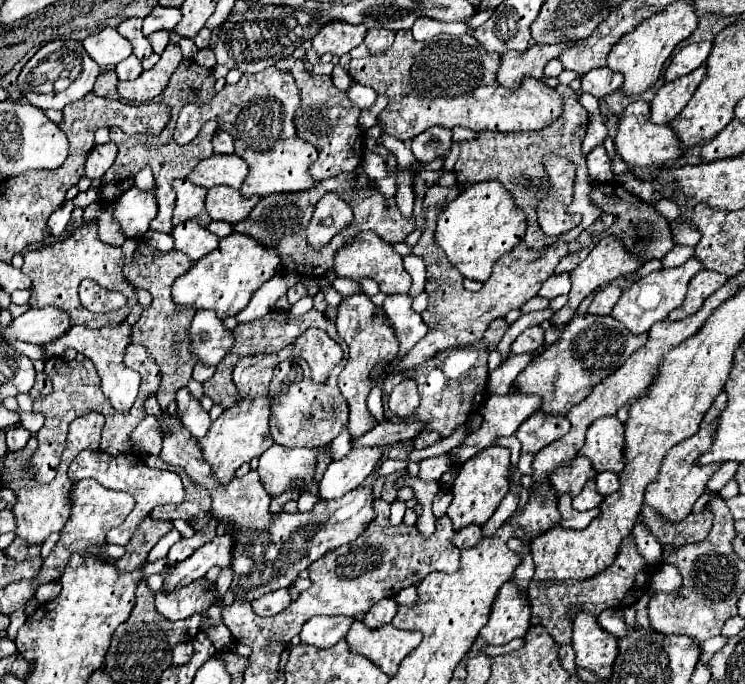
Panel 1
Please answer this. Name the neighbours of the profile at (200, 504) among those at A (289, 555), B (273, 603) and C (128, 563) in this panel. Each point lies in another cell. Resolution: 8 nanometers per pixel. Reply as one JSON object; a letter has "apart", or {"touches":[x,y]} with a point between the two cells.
{"A":{"touches":[196,483]},"B":"apart","C":{"touches":[159,519]}}

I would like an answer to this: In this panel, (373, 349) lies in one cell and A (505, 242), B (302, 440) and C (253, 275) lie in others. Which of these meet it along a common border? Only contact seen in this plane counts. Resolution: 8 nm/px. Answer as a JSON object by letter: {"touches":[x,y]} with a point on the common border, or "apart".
{"A":"apart","B":{"touches":[338,384]},"C":"apart"}

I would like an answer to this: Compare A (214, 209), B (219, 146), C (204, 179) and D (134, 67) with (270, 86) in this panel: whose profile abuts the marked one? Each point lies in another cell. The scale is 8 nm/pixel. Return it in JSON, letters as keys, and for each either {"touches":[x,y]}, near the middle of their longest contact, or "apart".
{"A":{"touches":[248,196]},"B":{"touches":[231,138]},"C":{"touches":[246,165]},"D":"apart"}

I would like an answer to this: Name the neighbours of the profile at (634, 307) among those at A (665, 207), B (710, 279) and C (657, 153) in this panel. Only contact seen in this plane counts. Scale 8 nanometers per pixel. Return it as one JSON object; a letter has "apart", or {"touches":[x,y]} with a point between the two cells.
{"A":"apart","B":{"touches":[685,293]},"C":"apart"}

